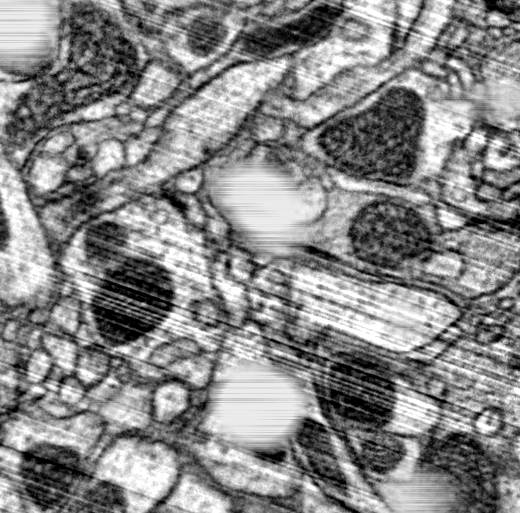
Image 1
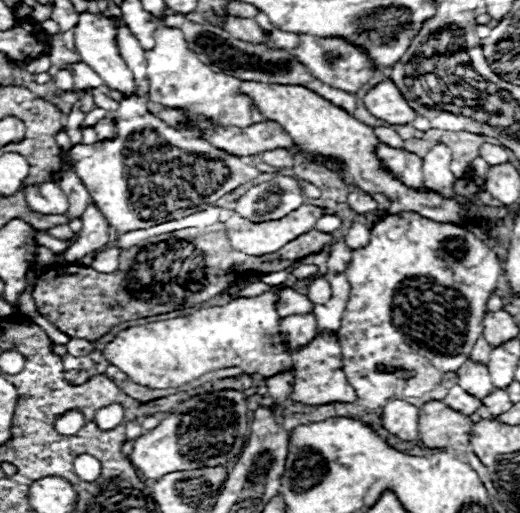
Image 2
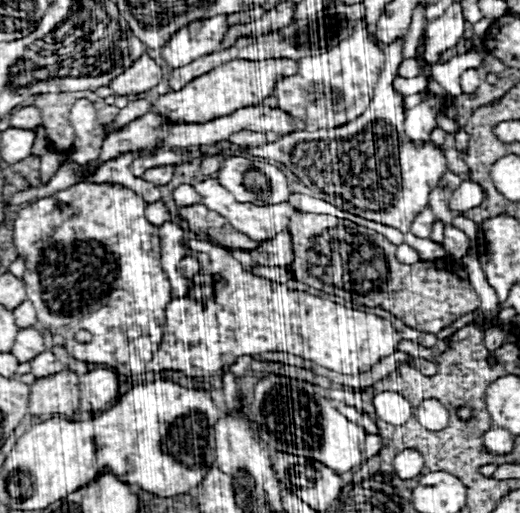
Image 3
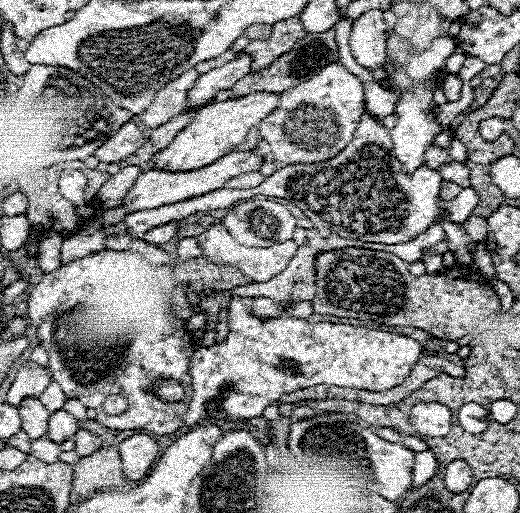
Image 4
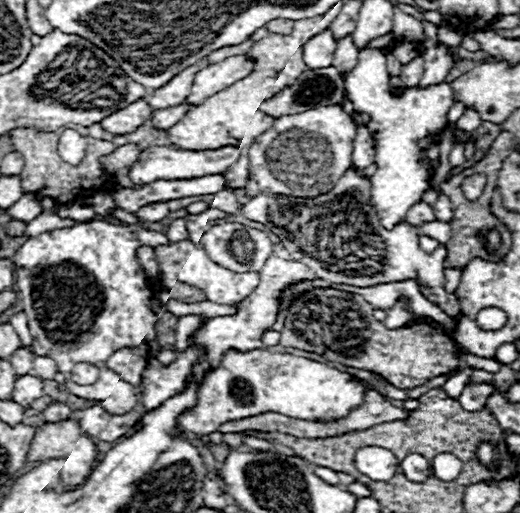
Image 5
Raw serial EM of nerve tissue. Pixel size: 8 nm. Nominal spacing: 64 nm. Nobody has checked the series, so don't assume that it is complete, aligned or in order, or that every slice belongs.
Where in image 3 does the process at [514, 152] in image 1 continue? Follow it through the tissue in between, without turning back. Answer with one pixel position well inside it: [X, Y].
[468, 196]

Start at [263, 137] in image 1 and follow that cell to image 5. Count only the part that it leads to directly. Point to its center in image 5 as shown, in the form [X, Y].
[224, 201]

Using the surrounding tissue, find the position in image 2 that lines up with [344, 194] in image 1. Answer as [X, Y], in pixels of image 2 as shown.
[208, 226]

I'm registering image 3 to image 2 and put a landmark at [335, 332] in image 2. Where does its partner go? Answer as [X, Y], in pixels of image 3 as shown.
[174, 303]

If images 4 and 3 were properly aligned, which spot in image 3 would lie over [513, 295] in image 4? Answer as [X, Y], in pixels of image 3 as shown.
[493, 300]

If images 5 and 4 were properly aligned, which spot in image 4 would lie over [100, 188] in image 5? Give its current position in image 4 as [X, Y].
[103, 221]

